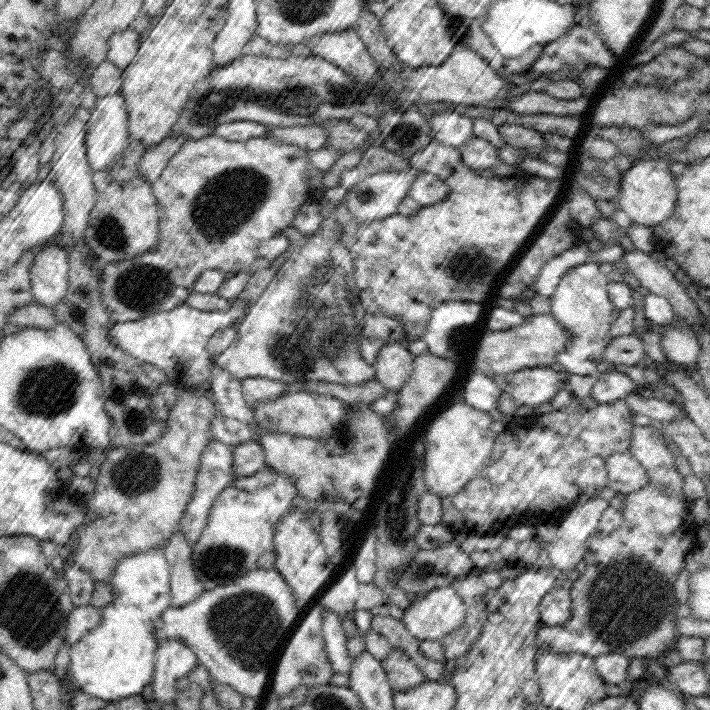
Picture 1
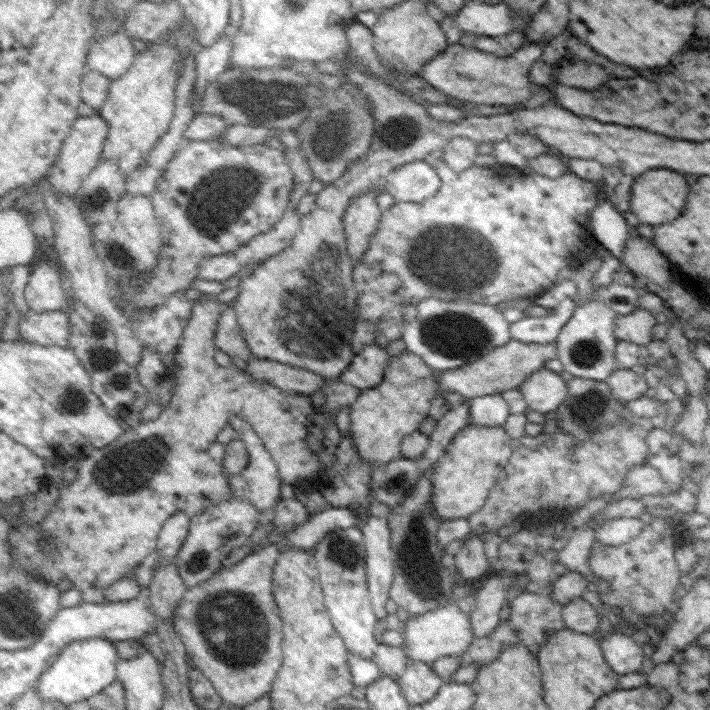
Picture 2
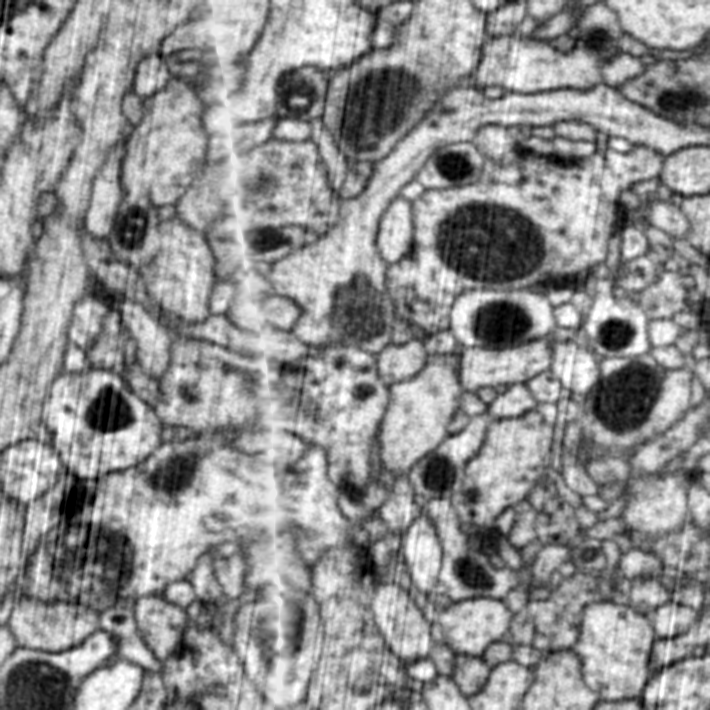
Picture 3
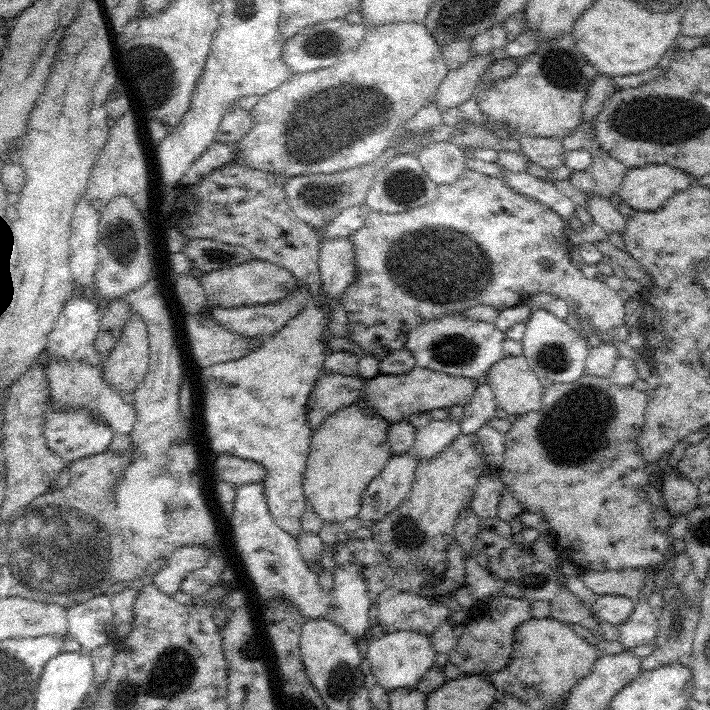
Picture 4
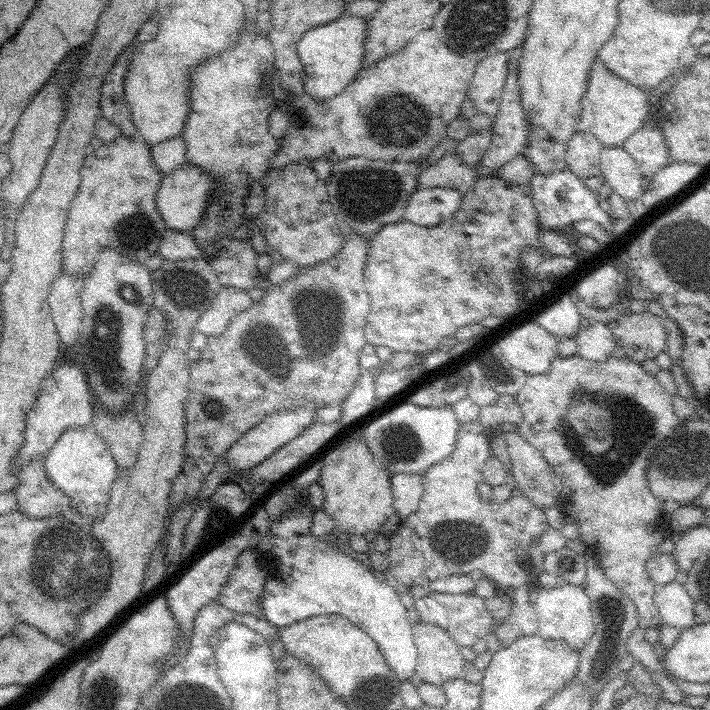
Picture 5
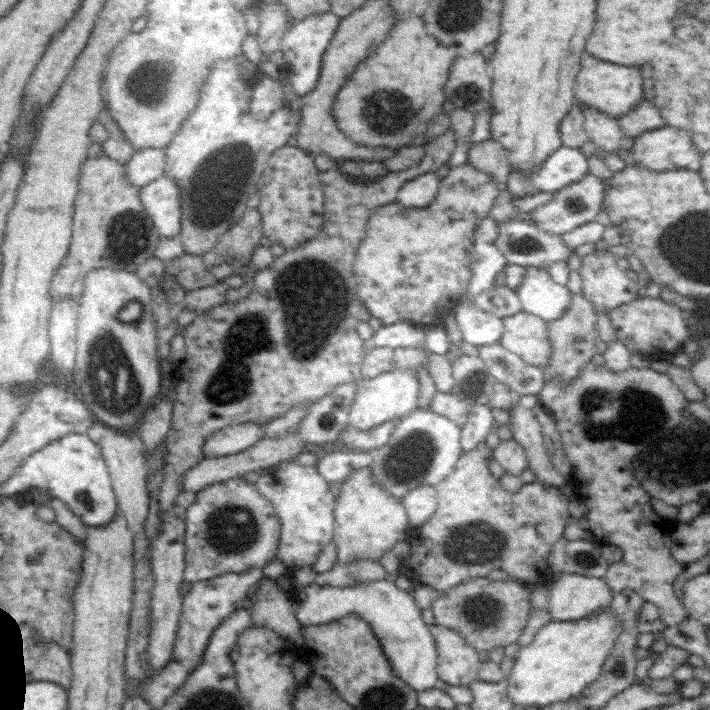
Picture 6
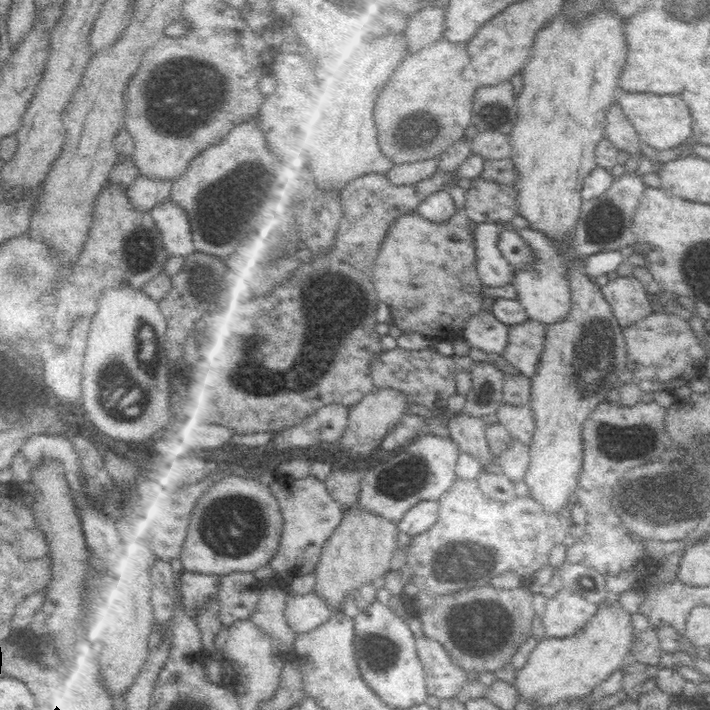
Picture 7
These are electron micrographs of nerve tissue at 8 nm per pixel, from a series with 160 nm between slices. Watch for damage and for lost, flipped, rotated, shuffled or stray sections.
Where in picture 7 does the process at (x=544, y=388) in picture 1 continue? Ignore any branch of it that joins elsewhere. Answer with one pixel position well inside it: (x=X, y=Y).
(x=525, y=341)

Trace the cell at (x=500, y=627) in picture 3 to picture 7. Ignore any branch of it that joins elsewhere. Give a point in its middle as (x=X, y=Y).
(x=444, y=681)

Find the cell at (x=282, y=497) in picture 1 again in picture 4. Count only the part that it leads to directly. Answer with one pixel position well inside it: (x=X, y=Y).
(x=182, y=562)

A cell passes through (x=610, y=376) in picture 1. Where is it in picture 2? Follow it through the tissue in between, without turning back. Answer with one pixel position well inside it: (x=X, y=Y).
(x=626, y=385)

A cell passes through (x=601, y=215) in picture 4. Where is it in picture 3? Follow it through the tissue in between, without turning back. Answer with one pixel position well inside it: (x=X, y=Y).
(x=663, y=214)

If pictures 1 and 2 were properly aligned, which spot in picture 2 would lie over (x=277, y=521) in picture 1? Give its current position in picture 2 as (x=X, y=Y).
(x=260, y=511)

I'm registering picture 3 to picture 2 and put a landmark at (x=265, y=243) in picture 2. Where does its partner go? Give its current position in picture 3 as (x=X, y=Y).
(x=304, y=229)

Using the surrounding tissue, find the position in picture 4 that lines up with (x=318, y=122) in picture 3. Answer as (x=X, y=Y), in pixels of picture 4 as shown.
(x=261, y=142)

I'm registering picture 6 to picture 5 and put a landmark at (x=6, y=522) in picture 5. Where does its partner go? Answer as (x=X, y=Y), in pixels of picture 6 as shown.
(x=6, y=516)

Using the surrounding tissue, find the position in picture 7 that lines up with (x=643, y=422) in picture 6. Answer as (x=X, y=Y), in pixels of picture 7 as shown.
(x=649, y=450)

